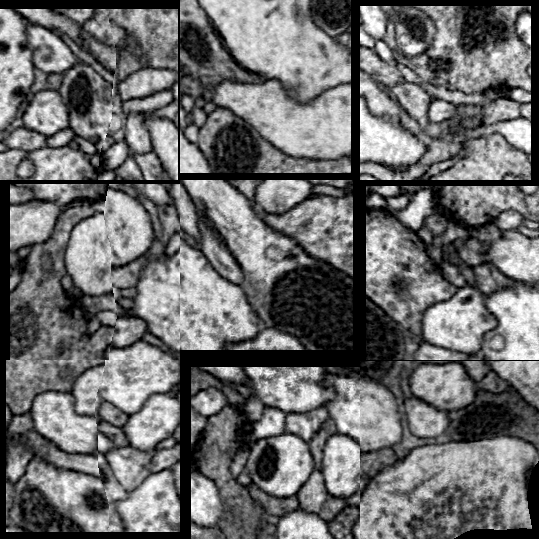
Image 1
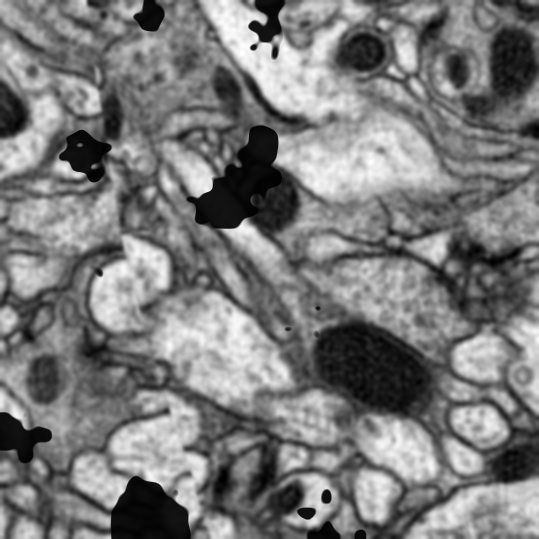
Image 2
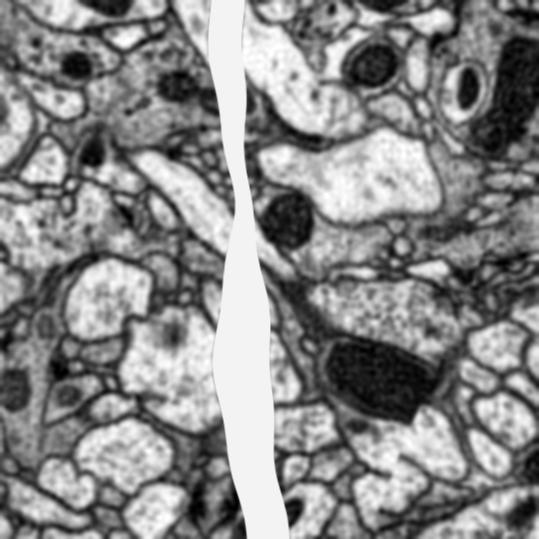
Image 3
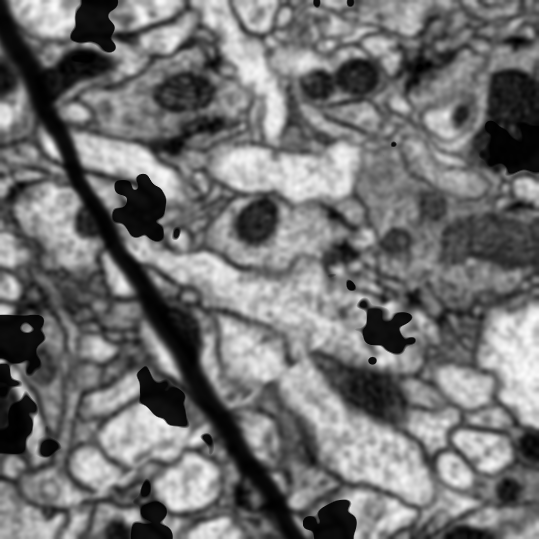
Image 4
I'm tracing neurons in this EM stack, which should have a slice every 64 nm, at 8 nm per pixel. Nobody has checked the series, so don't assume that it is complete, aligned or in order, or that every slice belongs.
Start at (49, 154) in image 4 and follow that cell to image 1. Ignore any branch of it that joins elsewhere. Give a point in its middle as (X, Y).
(48, 113)

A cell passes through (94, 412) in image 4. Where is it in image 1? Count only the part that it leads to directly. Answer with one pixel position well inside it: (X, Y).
(125, 333)

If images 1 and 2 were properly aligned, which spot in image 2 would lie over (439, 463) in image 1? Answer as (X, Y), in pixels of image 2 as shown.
(484, 503)

